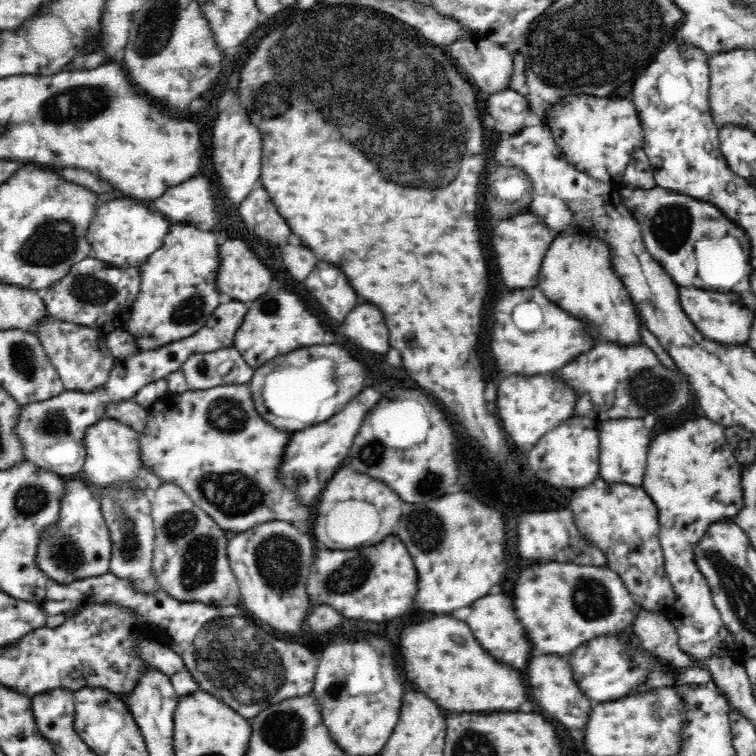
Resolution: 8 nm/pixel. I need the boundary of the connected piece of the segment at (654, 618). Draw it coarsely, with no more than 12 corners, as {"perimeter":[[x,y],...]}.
{"perimeter":[[641,609],[632,625],[644,648],[692,664],[670,614]]}

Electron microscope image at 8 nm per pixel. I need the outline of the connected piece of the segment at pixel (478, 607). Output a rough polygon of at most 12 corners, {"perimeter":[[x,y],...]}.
{"perimeter":[[512,598],[472,604],[468,626],[500,660],[526,668],[532,644]]}

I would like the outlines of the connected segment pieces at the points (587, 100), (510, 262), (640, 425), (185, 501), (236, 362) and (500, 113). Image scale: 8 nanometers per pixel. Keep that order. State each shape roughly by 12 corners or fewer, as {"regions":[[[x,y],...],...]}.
{"regions":[[[566,96],[550,112],[566,159],[616,187],[644,129],[630,98]],[[527,208],[500,220],[494,252],[504,284],[532,288],[556,236]],[[606,419],[599,479],[640,485],[649,419]],[[178,483],[150,495],[158,583],[240,606],[231,533]],[[234,347],[193,352],[181,364],[189,390],[246,384],[254,376]],[[515,90],[488,96],[496,128],[528,127],[529,100]]]}

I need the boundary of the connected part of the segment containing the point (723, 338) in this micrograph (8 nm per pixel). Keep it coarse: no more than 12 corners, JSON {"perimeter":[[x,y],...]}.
{"perimeter":[[679,286],[702,337],[747,346],[754,309],[740,289]]}

